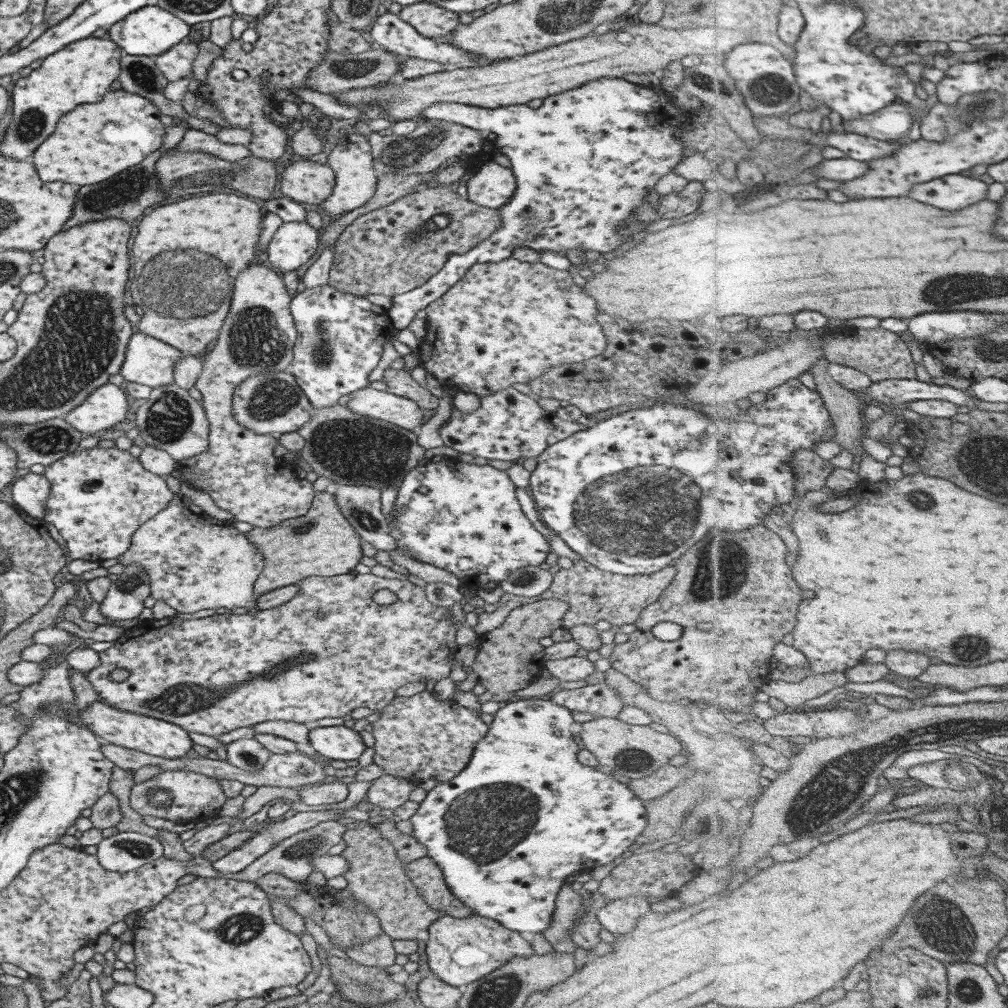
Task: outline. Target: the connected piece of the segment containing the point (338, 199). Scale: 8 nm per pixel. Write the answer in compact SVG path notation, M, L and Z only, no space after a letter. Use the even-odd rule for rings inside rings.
M353 133L339 141L329 154L327 165L334 171L335 185L332 196L319 205L324 209L321 214L326 221L339 218L343 213L351 212L352 210L360 208L360 206L366 205L378 190L379 174L377 170L374 170L371 146L367 141L367 137L364 135Z

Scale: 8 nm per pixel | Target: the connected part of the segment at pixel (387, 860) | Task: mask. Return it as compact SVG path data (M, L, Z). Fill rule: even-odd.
M371 824L360 829L348 827L343 839L347 845L340 856L349 862L349 869L343 872L348 891L369 906L379 918L383 932L393 940L414 940L425 935L429 926L442 914L419 895L413 882L406 876L407 864L396 857L394 847Z

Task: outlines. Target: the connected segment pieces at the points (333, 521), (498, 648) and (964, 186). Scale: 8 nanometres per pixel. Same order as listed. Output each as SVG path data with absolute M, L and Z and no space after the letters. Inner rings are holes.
M327 491L317 493L304 516L279 522L267 529L254 528L246 535L264 561L264 568L253 584L255 598L282 586L296 585L310 576L354 572L354 567L364 556L360 547L361 536L340 512L333 493Z
M557 598L534 599L511 610L499 627L480 636L477 657L469 669L478 675L480 686L486 687L486 692L478 696L478 704L508 702L516 691L527 688L537 680L546 666L544 647L539 640L550 636L556 628L562 628L561 620L568 607L567 602Z
M951 174L916 185L912 198L944 208L944 210L964 210L976 202L988 198L990 184L986 184L976 177Z

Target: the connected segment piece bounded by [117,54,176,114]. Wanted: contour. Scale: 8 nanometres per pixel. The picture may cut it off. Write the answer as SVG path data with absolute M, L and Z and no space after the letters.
M124 54L119 63L120 74L117 80L122 84L122 89L151 100L161 114L174 114L176 104L166 100L163 93L168 80L156 66L153 57Z

